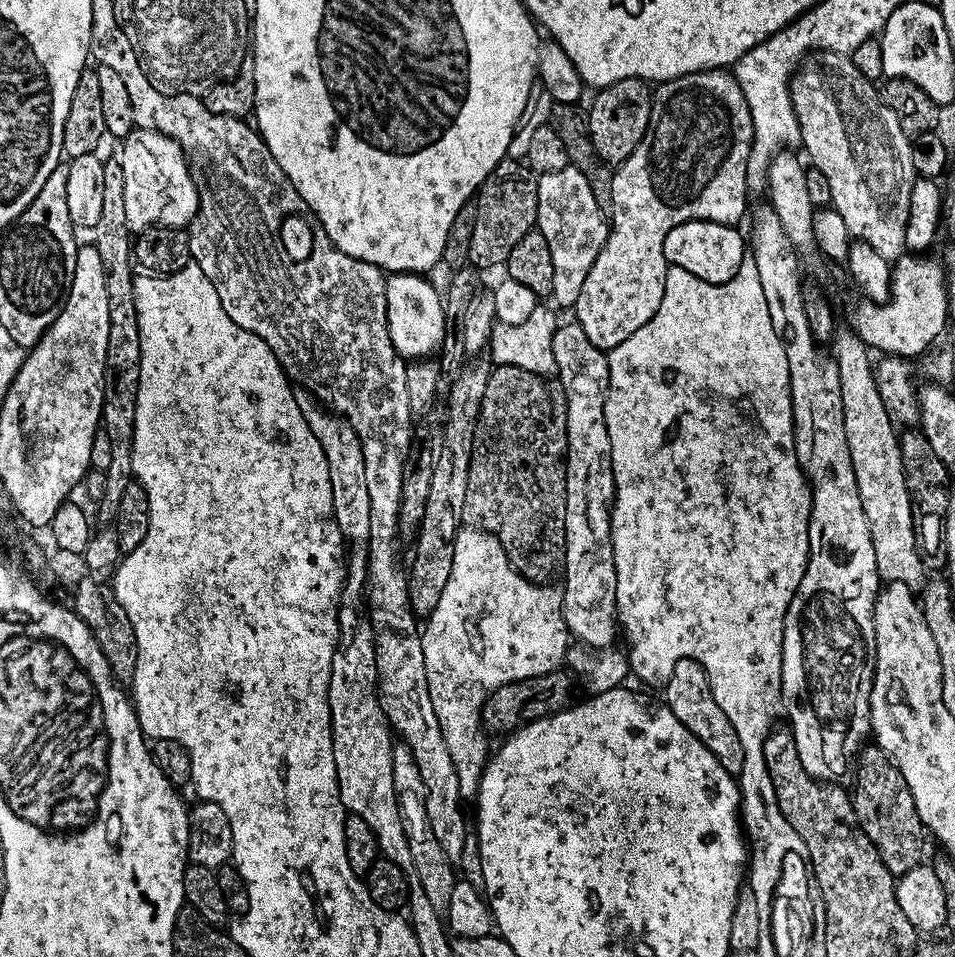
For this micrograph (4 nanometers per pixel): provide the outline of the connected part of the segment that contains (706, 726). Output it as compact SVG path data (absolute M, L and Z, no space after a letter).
M697 660L677 662L674 674L670 674L670 678L662 685L662 692L663 703L667 704L674 718L678 718L678 722L682 722L682 726L686 726L686 730L690 730L690 734L694 734L694 738L698 738L698 742L702 742L702 746L706 746L706 750L710 750L710 754L714 754L714 758L722 762L726 771L738 774L744 765L742 742L738 739L730 718L726 718L722 706L714 702L708 675L706 670L702 670L700 663Z

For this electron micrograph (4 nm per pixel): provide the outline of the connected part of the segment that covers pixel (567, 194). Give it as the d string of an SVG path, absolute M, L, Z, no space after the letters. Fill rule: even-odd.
M575 166L552 173L542 173L536 181L538 186L538 214L536 228L546 238L550 246L550 258L554 258L554 290L550 300L557 309L571 309L578 302L578 294L582 294L582 282L586 282L586 274L590 274L590 266L594 266L594 258L602 250L608 237L610 227L606 212L600 209L596 201L596 192L584 172Z

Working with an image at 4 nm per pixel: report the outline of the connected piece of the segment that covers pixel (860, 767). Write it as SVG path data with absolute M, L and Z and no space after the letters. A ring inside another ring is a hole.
M875 742L860 749L854 764L856 789L851 789L850 792L854 814L866 838L874 842L882 862L886 862L886 870L890 870L893 877L903 878L908 871L920 866L925 859L926 829L922 818L918 818L914 794L910 794L910 786L906 786L906 778L902 778L895 762Z

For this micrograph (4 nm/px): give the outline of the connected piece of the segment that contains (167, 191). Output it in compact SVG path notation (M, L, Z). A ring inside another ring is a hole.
M133 127L129 136L123 137L118 153L124 179L124 205L126 222L133 233L161 224L166 228L184 228L191 224L200 205L200 195L184 151L168 136L160 132Z

